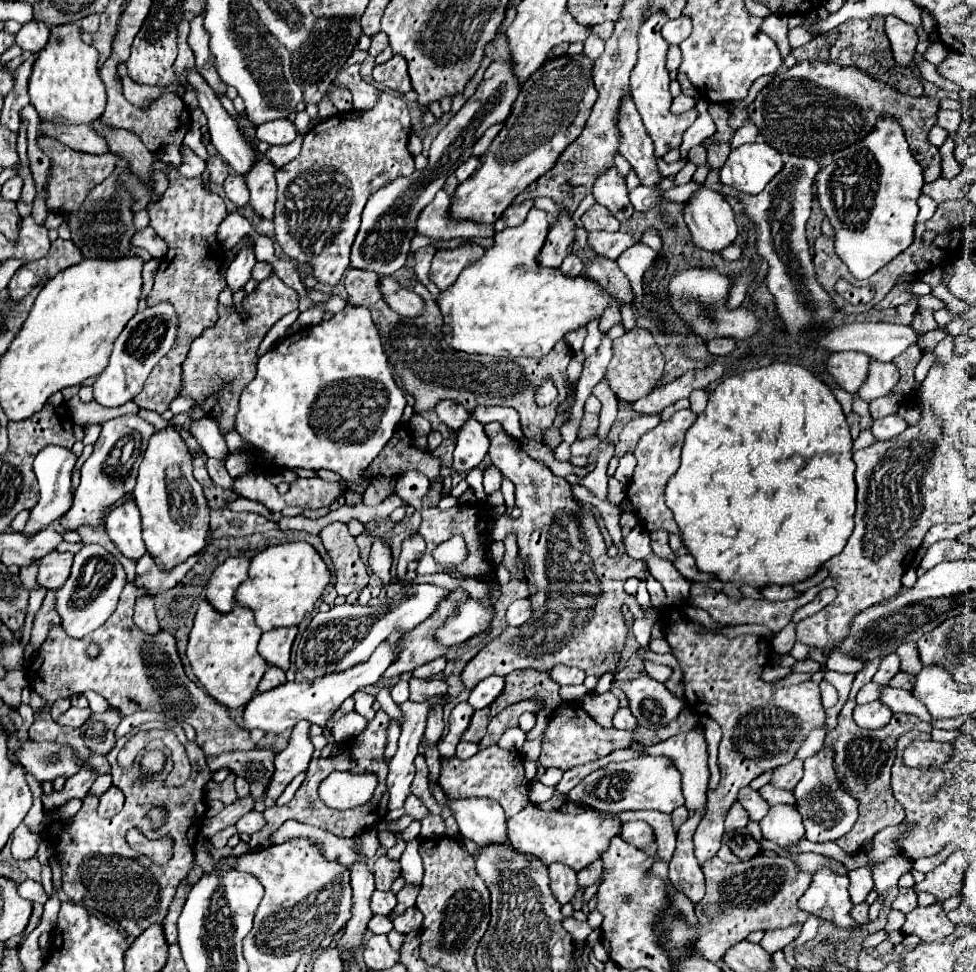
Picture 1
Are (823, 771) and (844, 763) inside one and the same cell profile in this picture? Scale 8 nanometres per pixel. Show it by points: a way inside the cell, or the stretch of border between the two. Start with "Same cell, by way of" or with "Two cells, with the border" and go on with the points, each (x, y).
Two cells, with the border (823, 747), (833, 749), (833, 765), (836, 778), (840, 781), (842, 788), (859, 802), (859, 814), (854, 827), (845, 836), (835, 841)

